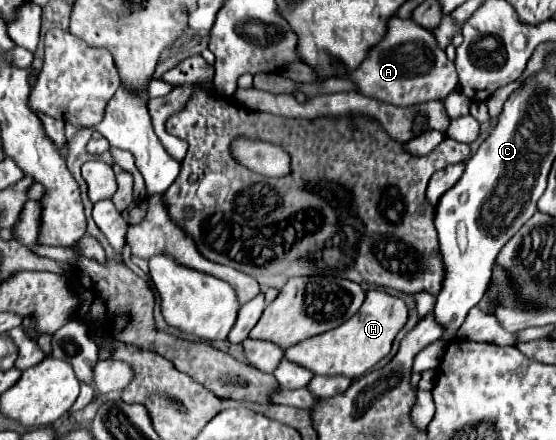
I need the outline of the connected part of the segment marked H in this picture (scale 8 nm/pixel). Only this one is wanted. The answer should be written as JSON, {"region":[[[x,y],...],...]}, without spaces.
{"region":[[[382,289],[366,291],[366,301],[360,311],[344,321],[340,327],[316,335],[308,341],[296,343],[284,351],[284,357],[296,365],[304,365],[304,369],[314,375],[344,375],[350,379],[358,379],[368,369],[372,369],[382,357],[390,353],[392,341],[398,331],[406,325],[408,309],[402,299],[388,295]]]}

